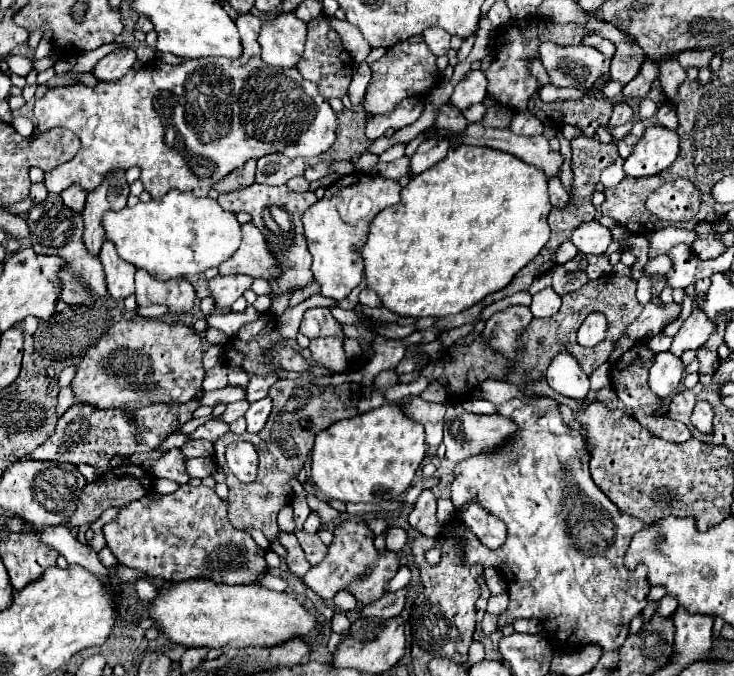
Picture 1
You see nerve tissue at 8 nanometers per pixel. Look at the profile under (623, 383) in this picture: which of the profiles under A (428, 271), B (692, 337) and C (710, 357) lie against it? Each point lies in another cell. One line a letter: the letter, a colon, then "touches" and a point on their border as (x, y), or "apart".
A: apart
B: apart
C: apart

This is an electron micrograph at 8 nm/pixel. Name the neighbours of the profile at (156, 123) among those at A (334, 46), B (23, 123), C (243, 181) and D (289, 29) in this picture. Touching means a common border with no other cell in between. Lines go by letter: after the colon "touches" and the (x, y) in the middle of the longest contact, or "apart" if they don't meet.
A: touches (312, 83)
B: touches (34, 126)
C: touches (233, 169)
D: touches (262, 58)

